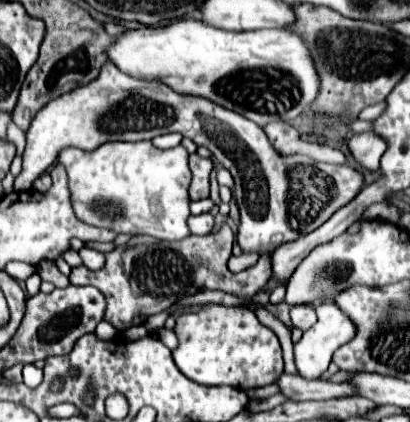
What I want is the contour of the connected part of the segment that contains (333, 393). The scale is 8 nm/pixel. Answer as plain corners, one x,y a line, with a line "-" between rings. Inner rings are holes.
286,375
278,379
280,391
288,395
292,401
326,401
326,399
342,399
358,395
354,385
348,383
328,383
328,381
308,381
300,375

